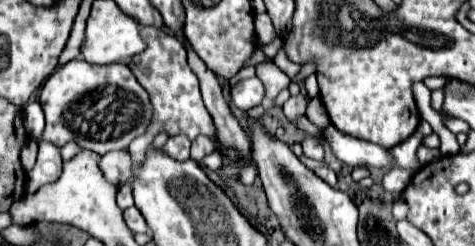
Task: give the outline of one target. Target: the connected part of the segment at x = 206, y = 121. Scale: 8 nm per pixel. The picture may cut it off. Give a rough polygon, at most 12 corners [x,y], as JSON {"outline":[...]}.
{"outline":[[151,26],[129,68],[153,120],[129,144],[135,168],[161,132],[215,138],[183,42]]}

